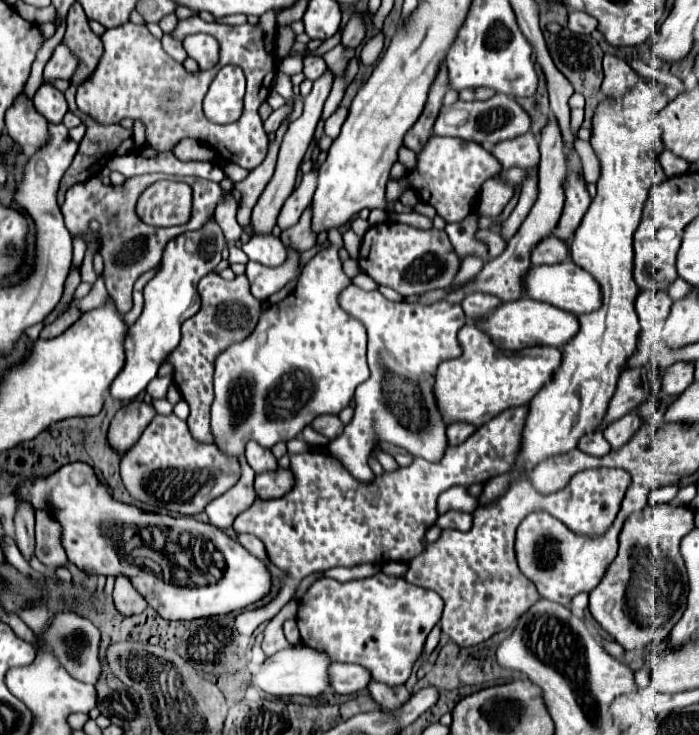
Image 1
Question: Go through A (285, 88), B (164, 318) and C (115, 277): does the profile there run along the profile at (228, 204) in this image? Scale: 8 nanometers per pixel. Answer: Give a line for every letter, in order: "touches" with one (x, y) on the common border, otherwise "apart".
A: apart
B: touches (221, 228)
C: touches (217, 203)

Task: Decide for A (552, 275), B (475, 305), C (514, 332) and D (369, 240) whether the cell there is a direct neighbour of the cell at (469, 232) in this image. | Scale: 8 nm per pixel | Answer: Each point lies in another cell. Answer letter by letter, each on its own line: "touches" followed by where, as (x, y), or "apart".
A: apart
B: apart
C: apart
D: touches (452, 245)

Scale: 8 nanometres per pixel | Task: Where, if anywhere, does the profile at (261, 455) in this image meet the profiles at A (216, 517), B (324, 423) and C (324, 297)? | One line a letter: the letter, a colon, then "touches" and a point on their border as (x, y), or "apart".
A: touches (249, 465)
B: apart
C: touches (257, 442)

